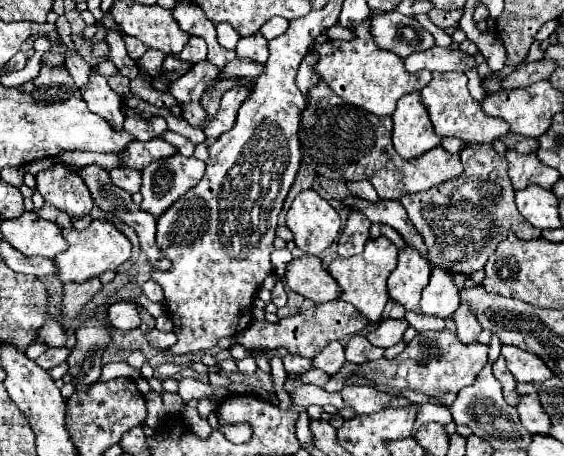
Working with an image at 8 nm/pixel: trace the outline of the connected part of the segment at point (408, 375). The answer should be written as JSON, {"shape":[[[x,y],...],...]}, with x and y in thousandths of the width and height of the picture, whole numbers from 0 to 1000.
{"shape":[[[793,721],[750,726],[750,730],[739,730],[732,739],[732,748],[715,765],[715,774],[707,774],[697,792],[668,787],[668,792],[654,792],[647,800],[626,800],[615,792],[608,800],[608,809],[598,822],[590,822],[573,853],[601,857],[605,849],[612,849],[612,831],[619,822],[637,818],[651,836],[683,840],[697,853],[736,853],[736,857],[757,862],[764,871],[775,871],[782,884],[796,888],[796,884],[803,884],[803,875],[810,871],[810,862],[821,849],[832,849],[842,836],[846,814],[853,814],[863,800],[863,770],[867,770],[867,757],[856,757],[849,748],[824,757],[810,743],[810,735],[796,730]]]}

